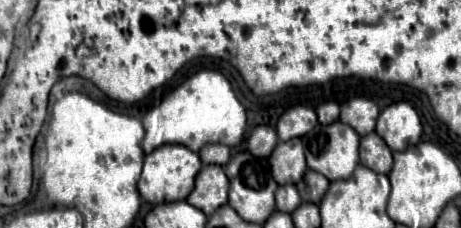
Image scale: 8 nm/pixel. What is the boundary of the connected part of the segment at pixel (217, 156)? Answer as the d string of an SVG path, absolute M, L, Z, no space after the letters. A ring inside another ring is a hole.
M206 144L198 154L204 164L226 166L226 162L230 160L230 148L222 146L222 144Z

